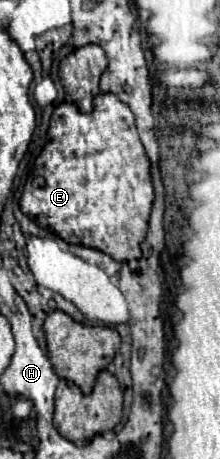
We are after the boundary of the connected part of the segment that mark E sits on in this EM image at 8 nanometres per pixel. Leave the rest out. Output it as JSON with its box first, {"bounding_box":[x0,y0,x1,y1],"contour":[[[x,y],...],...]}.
{"bounding_box":[21,94,155,262],"contour":[[[99,94],[91,114],[81,114],[75,104],[63,102],[55,108],[49,126],[49,144],[35,160],[31,180],[21,196],[21,210],[37,224],[51,230],[67,244],[81,244],[105,252],[117,262],[141,258],[141,244],[147,236],[147,224],[155,192],[151,182],[149,158],[139,140],[135,114],[115,94]]]}

